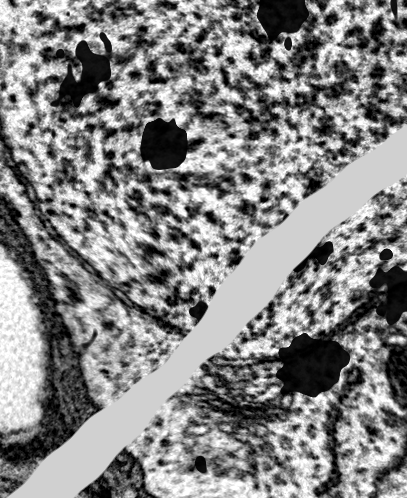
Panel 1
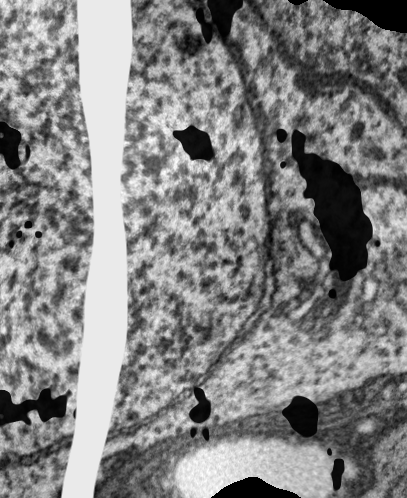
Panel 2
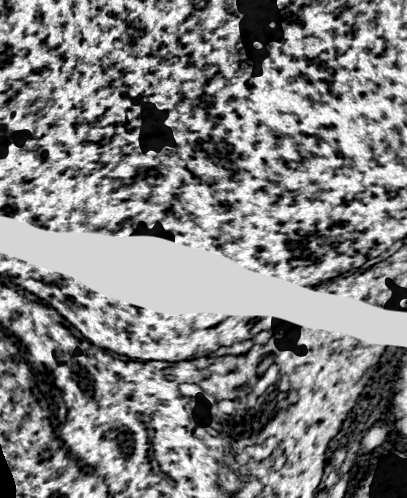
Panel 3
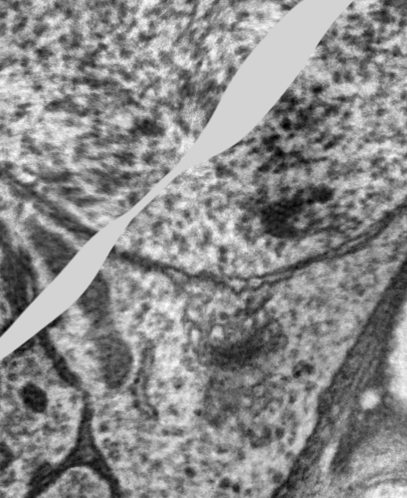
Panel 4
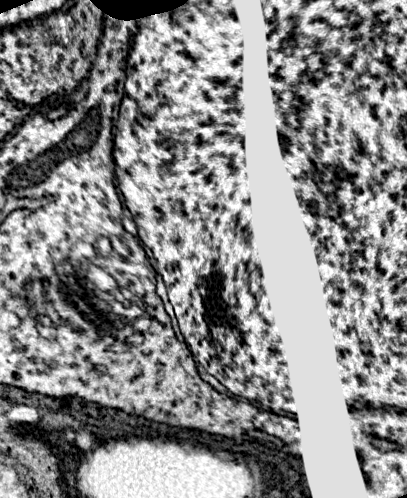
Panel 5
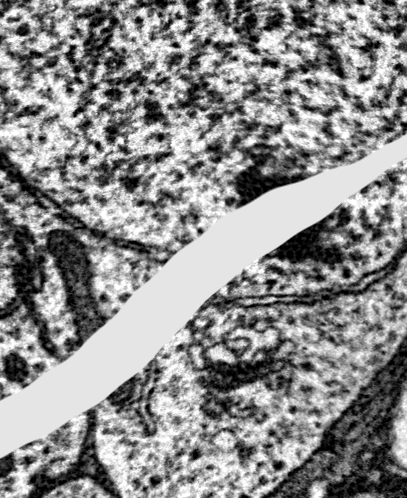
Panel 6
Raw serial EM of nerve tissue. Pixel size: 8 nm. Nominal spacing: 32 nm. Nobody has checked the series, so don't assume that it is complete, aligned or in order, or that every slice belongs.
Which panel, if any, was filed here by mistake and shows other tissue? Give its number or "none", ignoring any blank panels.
none

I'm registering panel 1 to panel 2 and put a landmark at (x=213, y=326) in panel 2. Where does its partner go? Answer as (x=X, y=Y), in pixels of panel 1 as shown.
(x=180, y=306)

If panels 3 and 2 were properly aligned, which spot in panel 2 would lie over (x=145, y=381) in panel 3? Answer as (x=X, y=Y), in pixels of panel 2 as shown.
(x=297, y=191)

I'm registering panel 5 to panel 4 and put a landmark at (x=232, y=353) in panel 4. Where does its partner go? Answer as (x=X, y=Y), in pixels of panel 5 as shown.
(x=94, y=300)

